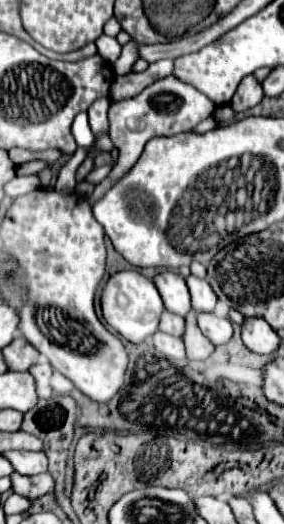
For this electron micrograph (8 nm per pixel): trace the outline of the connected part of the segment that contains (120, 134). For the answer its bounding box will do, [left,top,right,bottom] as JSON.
[88,76,216,204]

